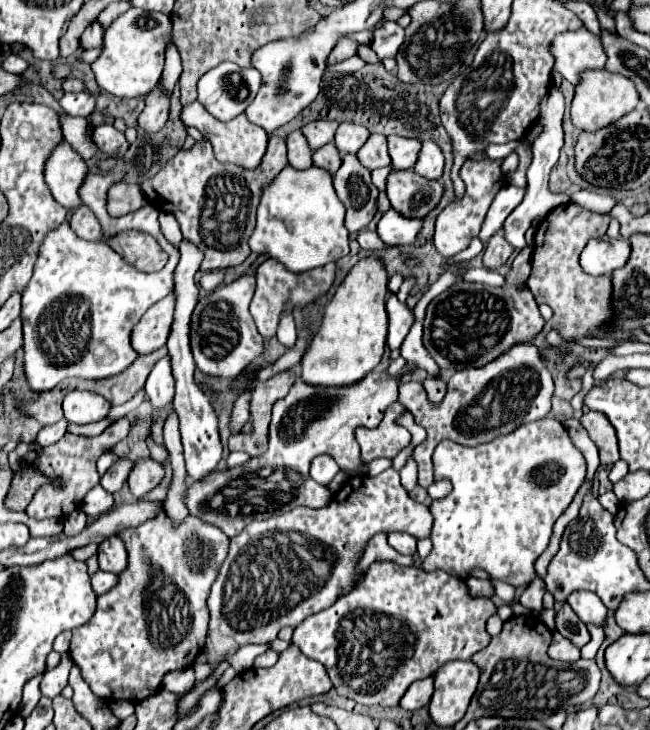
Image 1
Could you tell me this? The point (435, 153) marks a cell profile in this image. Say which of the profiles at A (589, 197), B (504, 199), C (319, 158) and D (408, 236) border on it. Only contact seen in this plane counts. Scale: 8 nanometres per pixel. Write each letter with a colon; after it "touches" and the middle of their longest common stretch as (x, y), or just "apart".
A: apart
B: apart
C: apart
D: apart

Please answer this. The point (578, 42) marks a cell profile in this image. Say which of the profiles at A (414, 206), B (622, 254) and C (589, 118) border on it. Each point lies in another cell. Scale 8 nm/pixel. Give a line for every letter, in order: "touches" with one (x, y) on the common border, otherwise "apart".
A: apart
B: apart
C: touches (587, 69)

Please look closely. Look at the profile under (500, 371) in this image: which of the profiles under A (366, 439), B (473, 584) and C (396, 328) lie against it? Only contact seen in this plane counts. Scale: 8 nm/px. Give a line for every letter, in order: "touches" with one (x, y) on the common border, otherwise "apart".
A: touches (401, 405)
B: apart
C: apart

